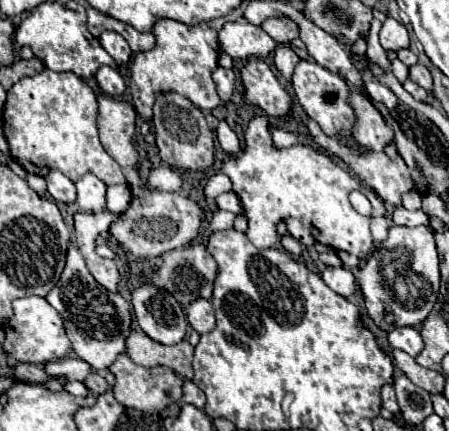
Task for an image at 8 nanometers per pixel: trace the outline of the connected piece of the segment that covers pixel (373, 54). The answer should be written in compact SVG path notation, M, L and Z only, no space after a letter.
M376 18L372 20L367 41L366 55L370 61L377 63L384 70L389 70L391 67L391 61L387 58L387 53L379 42L378 34L381 26L382 22L380 20Z

